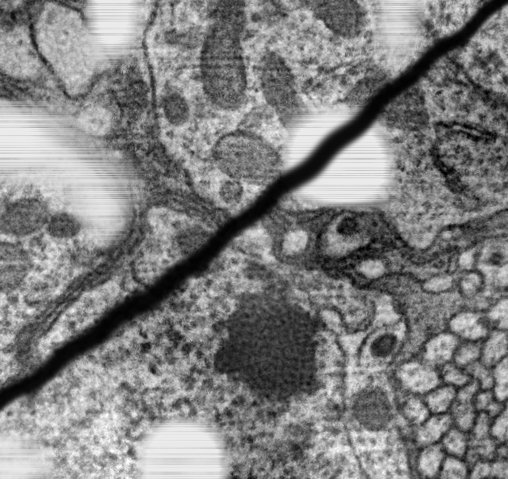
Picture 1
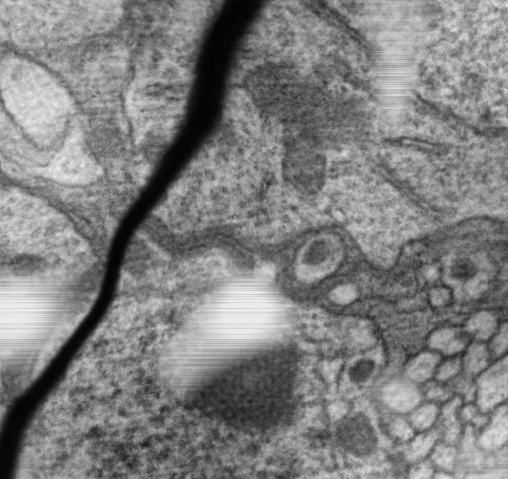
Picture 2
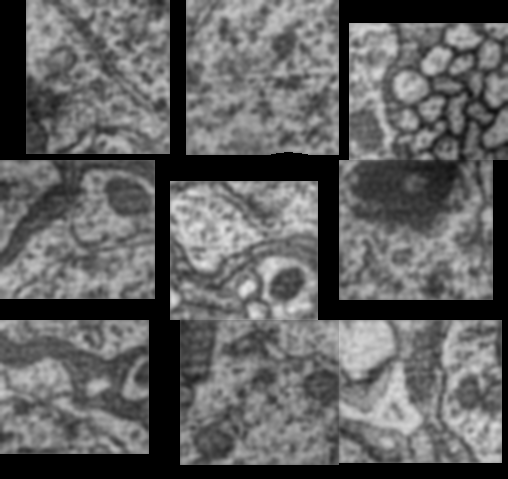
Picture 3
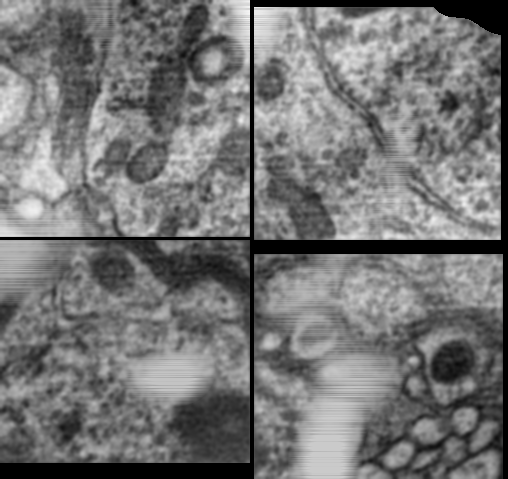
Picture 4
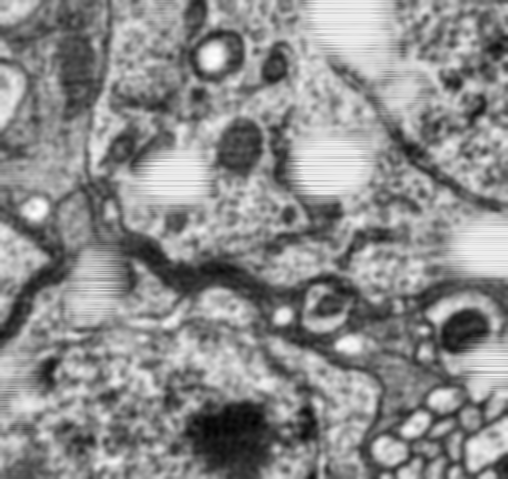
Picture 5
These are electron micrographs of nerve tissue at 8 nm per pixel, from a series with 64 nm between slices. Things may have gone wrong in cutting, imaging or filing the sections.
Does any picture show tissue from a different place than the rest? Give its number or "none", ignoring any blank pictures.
none

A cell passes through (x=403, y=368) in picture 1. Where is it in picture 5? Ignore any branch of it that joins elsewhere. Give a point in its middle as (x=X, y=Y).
(x=388, y=450)

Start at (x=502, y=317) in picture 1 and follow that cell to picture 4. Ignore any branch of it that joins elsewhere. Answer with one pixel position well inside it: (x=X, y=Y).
(x=465, y=418)

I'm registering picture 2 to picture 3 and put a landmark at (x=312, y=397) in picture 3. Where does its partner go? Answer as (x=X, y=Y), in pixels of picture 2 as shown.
(x=250, y=97)

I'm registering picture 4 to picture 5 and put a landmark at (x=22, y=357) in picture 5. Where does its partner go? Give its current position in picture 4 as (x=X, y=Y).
(x=12, y=342)

